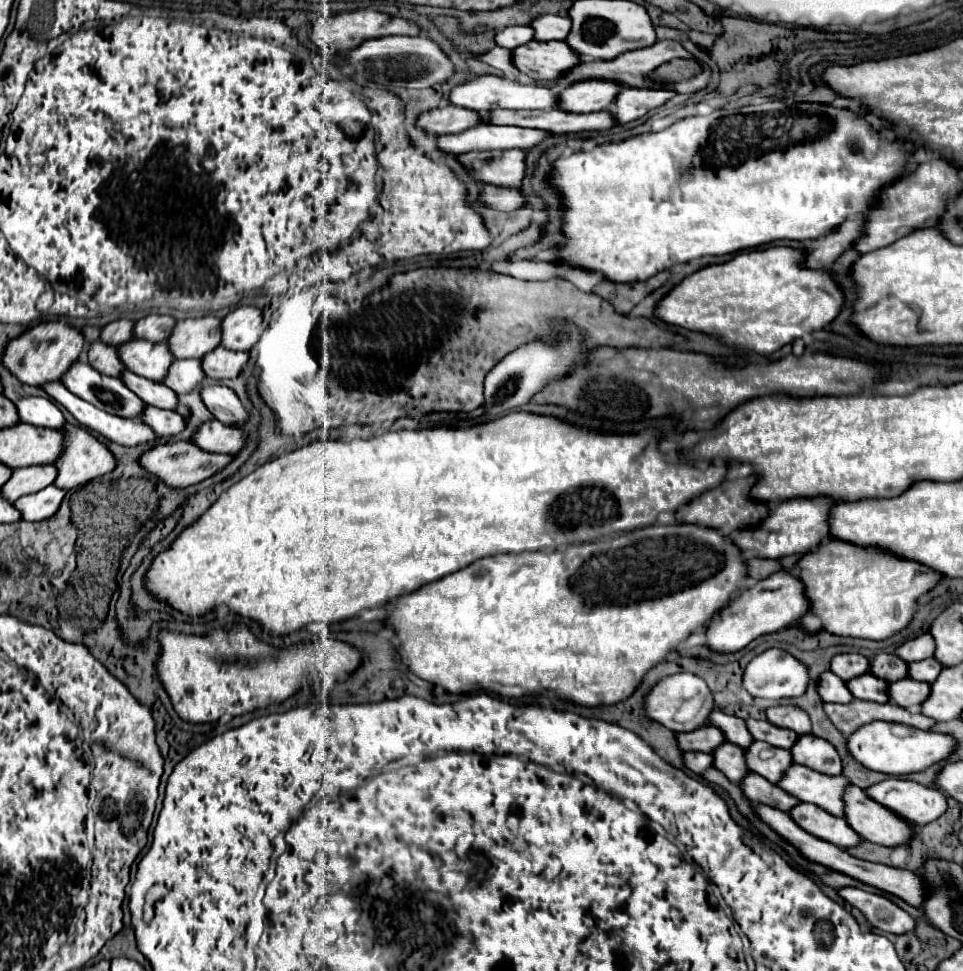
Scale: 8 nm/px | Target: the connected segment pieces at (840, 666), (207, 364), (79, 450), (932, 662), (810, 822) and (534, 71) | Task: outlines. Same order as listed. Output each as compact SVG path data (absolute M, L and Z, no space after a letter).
M845 653L845 655L835 655L831 659L829 669L835 671L835 675L841 677L843 681L849 681L853 677L865 675L869 671L869 661L859 653Z
M213 349L207 353L207 357L201 357L203 373L207 373L209 379L233 379L241 373L243 365L247 363L247 353L245 351L229 351L229 349Z
M65 423L63 427L67 441L63 441L63 453L59 455L59 461L53 463L59 469L55 487L77 489L115 467L115 457L111 451L91 433L71 423Z
M929 657L929 659L923 659L923 661L911 663L907 677L915 679L915 681L925 681L925 683L931 685L937 679L937 675L941 673L941 669L943 669L943 665L935 657Z
M797 803L791 811L789 811L791 819L795 819L795 823L805 829L807 833L811 833L817 839L823 839L827 843L833 843L837 847L853 847L861 841L861 837L857 837L853 833L853 829L849 829L845 819L833 817L827 811L809 805L809 803Z
M529 41L513 49L513 65L531 79L557 81L561 73L567 73L579 63L579 55L565 41Z

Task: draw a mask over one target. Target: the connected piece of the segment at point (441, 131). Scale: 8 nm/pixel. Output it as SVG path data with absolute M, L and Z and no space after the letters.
M445 105L445 107L435 107L419 115L417 127L423 129L429 135L447 135L447 133L459 133L469 127L475 127L483 123L481 115L455 107L455 105Z

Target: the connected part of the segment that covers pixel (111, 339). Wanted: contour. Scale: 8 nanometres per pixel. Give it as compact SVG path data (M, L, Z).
M129 319L111 321L101 329L101 341L107 345L117 347L129 339L133 339L133 321L129 321Z

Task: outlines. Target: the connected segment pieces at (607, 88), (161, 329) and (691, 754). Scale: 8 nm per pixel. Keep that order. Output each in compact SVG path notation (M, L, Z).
M579 81L557 93L559 109L567 113L605 111L615 99L621 85L613 81Z
M153 313L153 315L147 315L139 321L135 321L135 337L159 343L159 341L165 341L171 335L173 325L175 325L173 317Z
M687 751L683 755L683 763L689 771L701 775L705 769L713 765L713 755L711 753L697 753L697 751Z

